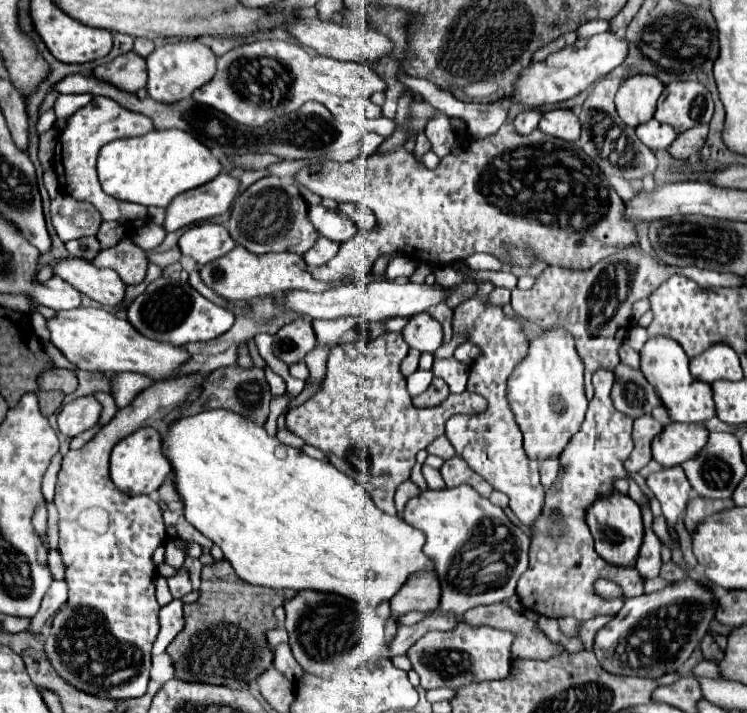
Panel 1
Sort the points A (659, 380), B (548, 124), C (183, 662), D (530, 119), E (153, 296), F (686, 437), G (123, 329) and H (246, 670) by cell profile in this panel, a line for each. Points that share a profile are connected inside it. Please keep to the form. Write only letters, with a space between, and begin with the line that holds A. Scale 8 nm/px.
A
B
C H
D
E
F
G

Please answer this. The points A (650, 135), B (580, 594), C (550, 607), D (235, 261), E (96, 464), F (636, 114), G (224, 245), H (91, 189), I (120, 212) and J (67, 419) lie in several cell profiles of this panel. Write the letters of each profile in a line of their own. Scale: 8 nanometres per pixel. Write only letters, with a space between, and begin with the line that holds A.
A
B C
D
E
F
G
H I
J

